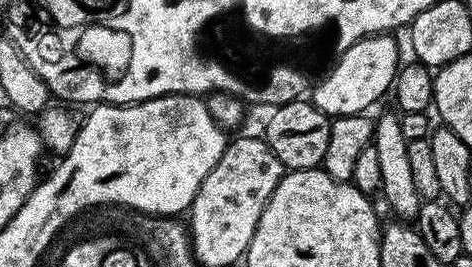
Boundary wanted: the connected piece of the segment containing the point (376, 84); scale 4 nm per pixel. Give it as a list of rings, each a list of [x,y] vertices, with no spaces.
[[[389,33],[368,35],[365,39],[358,39],[355,45],[345,48],[345,52],[337,58],[337,63],[328,75],[322,78],[311,91],[311,101],[324,115],[336,117],[338,115],[359,115],[368,112],[381,98],[390,94],[393,79],[397,75],[399,60],[397,60],[397,43]]]

